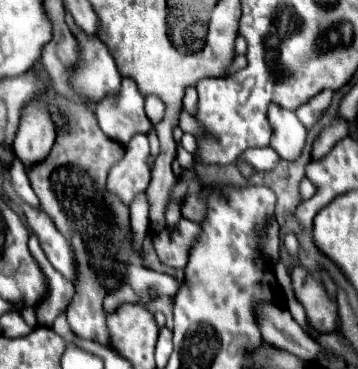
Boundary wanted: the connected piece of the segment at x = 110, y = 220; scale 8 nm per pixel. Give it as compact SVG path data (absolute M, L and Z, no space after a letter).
M58 96L60 108L70 116L70 134L60 132L50 156L28 170L32 190L40 200L40 208L50 216L58 232L70 242L76 260L76 294L68 304L68 324L72 332L98 344L108 344L108 328L102 312L106 294L122 288L126 266L134 262L138 250L132 244L130 218L126 204L116 194L108 194L106 176L110 168L122 160L124 146L110 140L98 126L94 110Z

